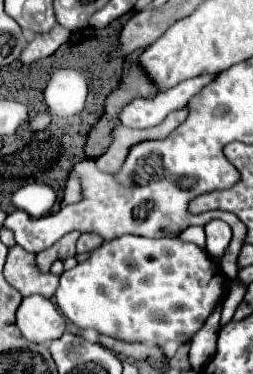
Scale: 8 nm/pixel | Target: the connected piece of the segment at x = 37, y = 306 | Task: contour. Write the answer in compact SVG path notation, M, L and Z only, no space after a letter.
M33 294L29 298L23 298L21 306L17 308L17 326L19 326L21 334L27 340L39 342L39 344L49 344L51 340L59 338L65 332L65 320L57 312L57 306L49 298L41 298L39 294Z

